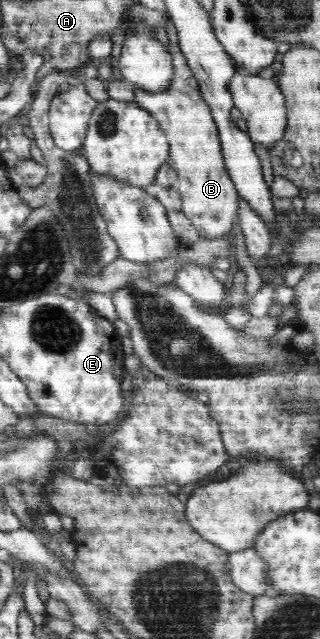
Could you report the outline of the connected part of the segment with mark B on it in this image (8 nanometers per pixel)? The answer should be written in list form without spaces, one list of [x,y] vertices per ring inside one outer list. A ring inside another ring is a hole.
[[[169,16],[167,17],[168,21],[165,28],[169,40],[167,52],[172,55],[172,65],[174,66],[172,82],[170,82],[168,90],[164,90],[164,92],[147,92],[134,85],[136,104],[146,109],[147,112],[150,112],[150,114],[156,118],[161,130],[167,137],[167,141],[169,142],[169,159],[167,163],[177,171],[177,181],[175,182],[174,188],[181,195],[181,211],[192,221],[194,228],[200,233],[200,236],[206,238],[229,236],[232,225],[236,222],[238,202],[240,202],[241,198],[238,195],[233,180],[229,177],[228,171],[226,170],[225,161],[223,160],[221,152],[219,131],[212,117],[210,107],[208,103],[204,101],[200,93],[199,83],[189,68],[184,54],[181,52],[177,30],[171,23],[171,20],[169,20]]]

